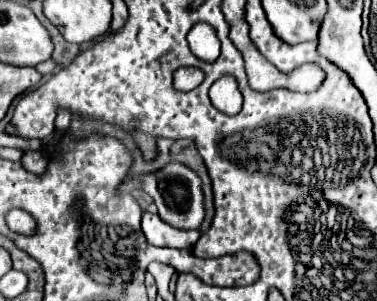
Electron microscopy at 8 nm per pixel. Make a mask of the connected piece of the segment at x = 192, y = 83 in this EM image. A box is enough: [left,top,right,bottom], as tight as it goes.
[174,67,204,87]

